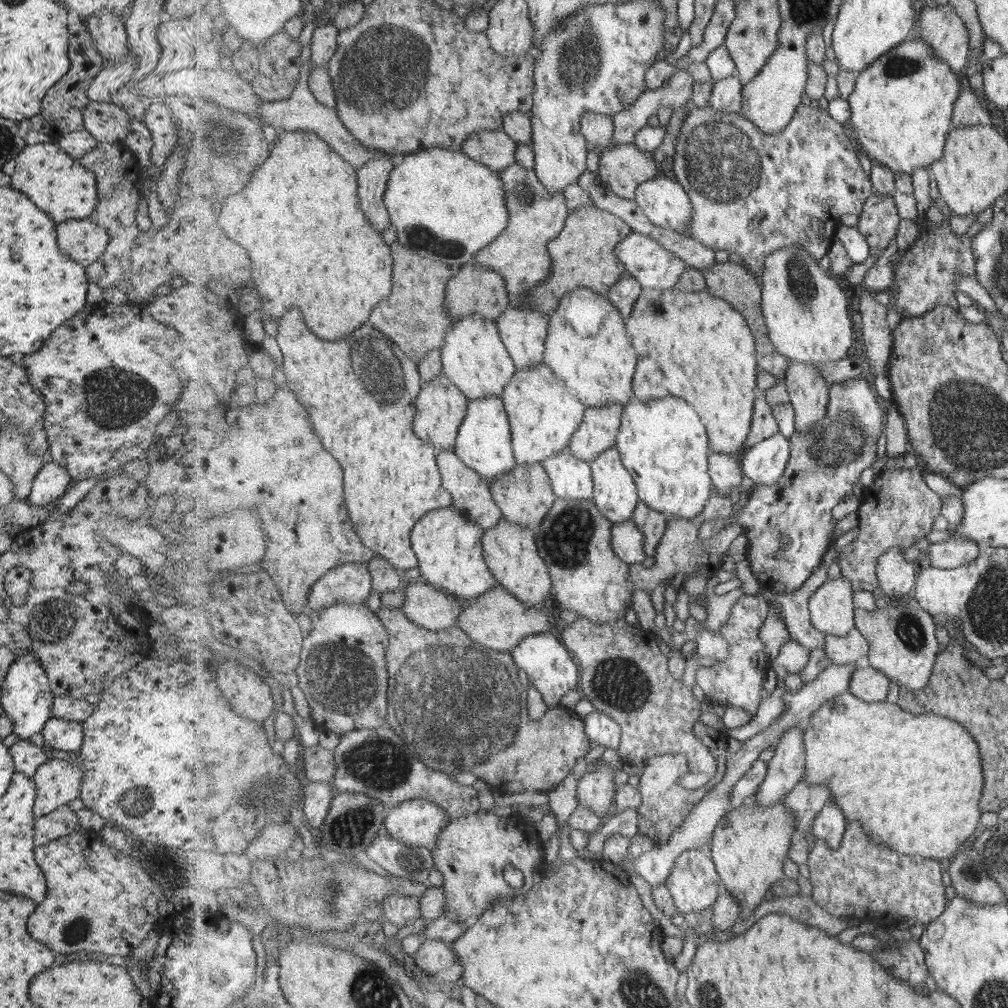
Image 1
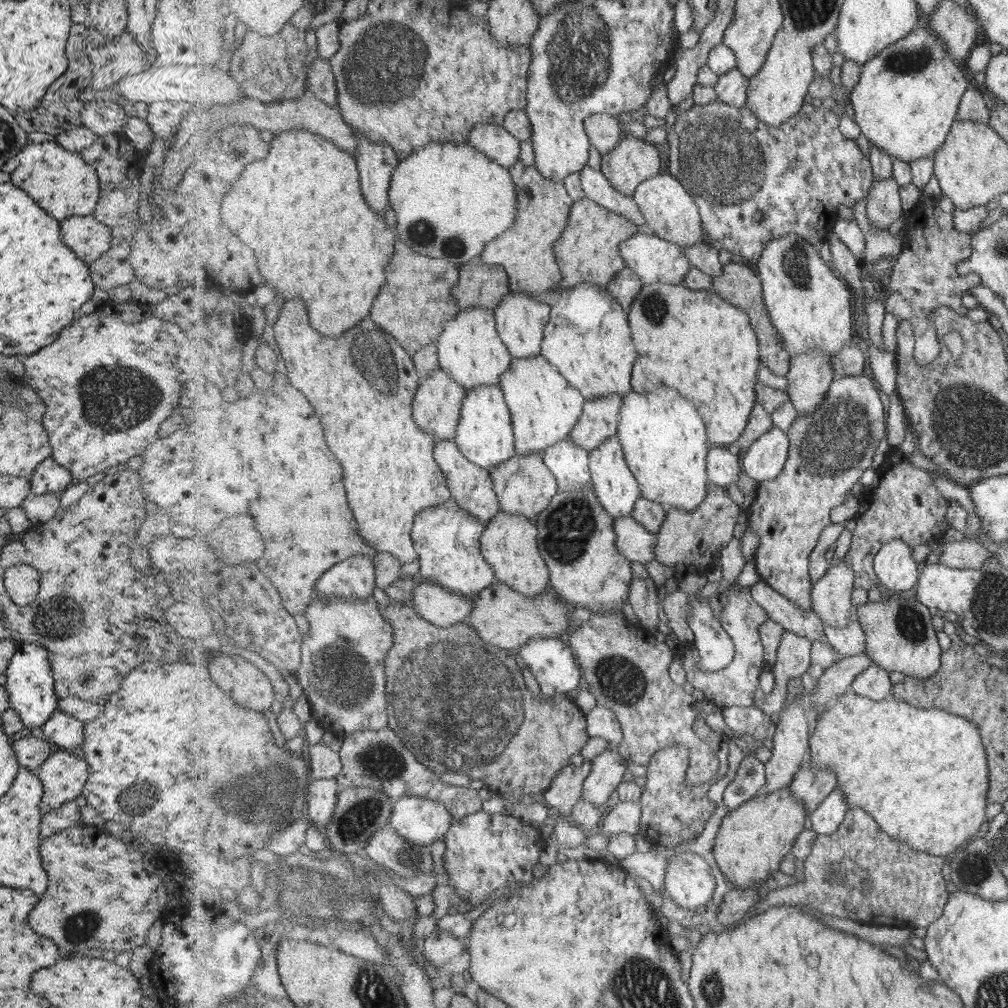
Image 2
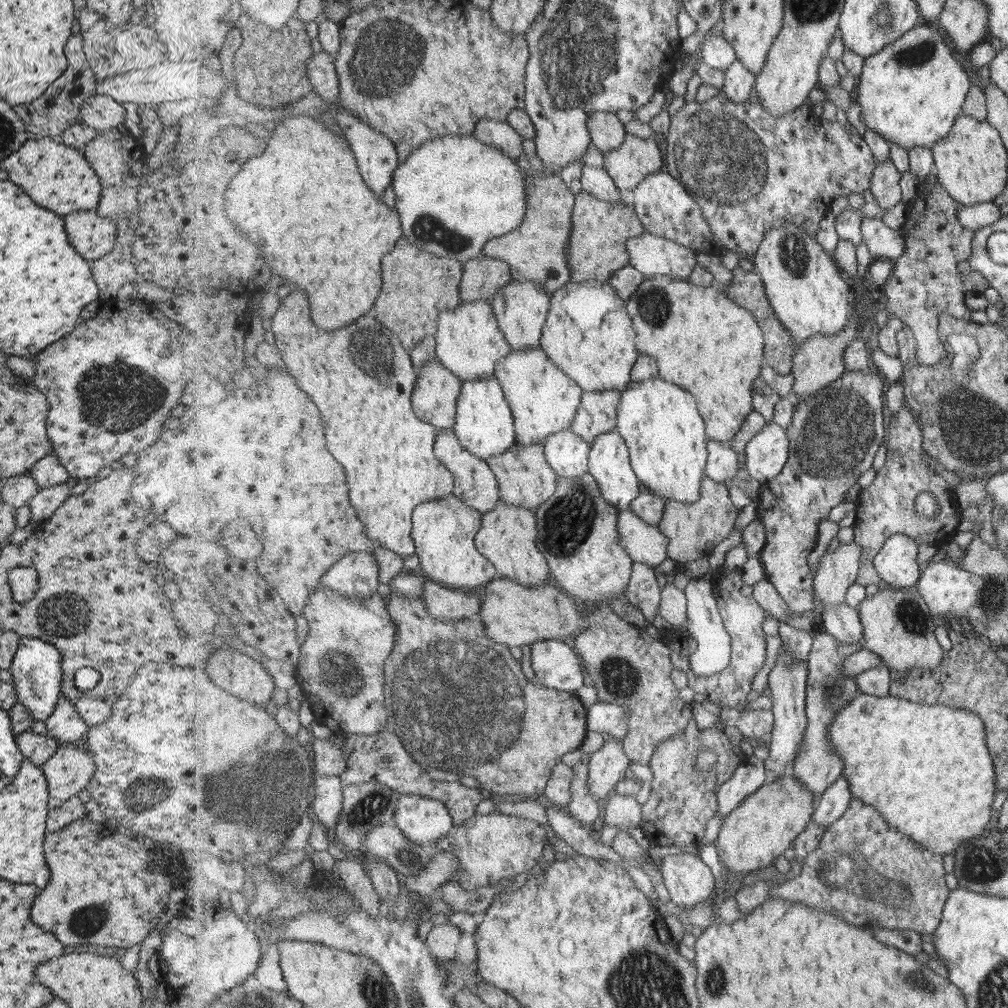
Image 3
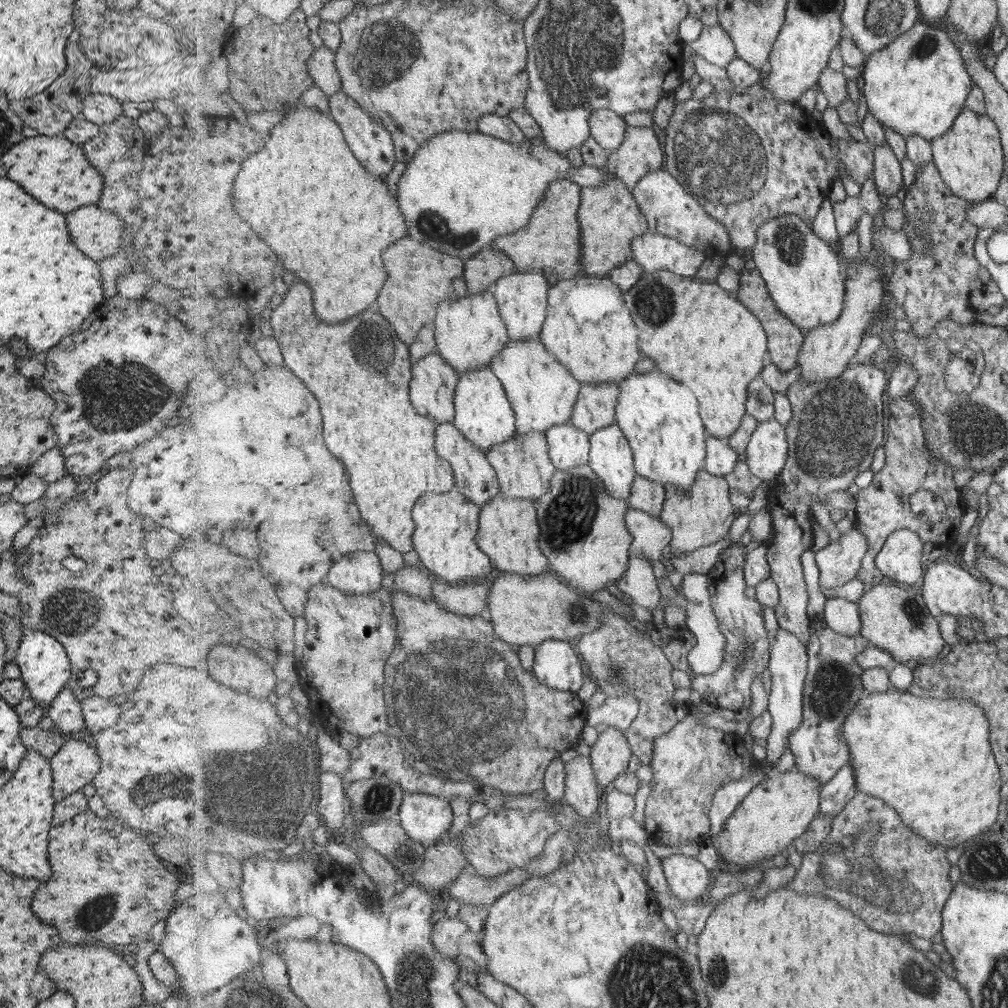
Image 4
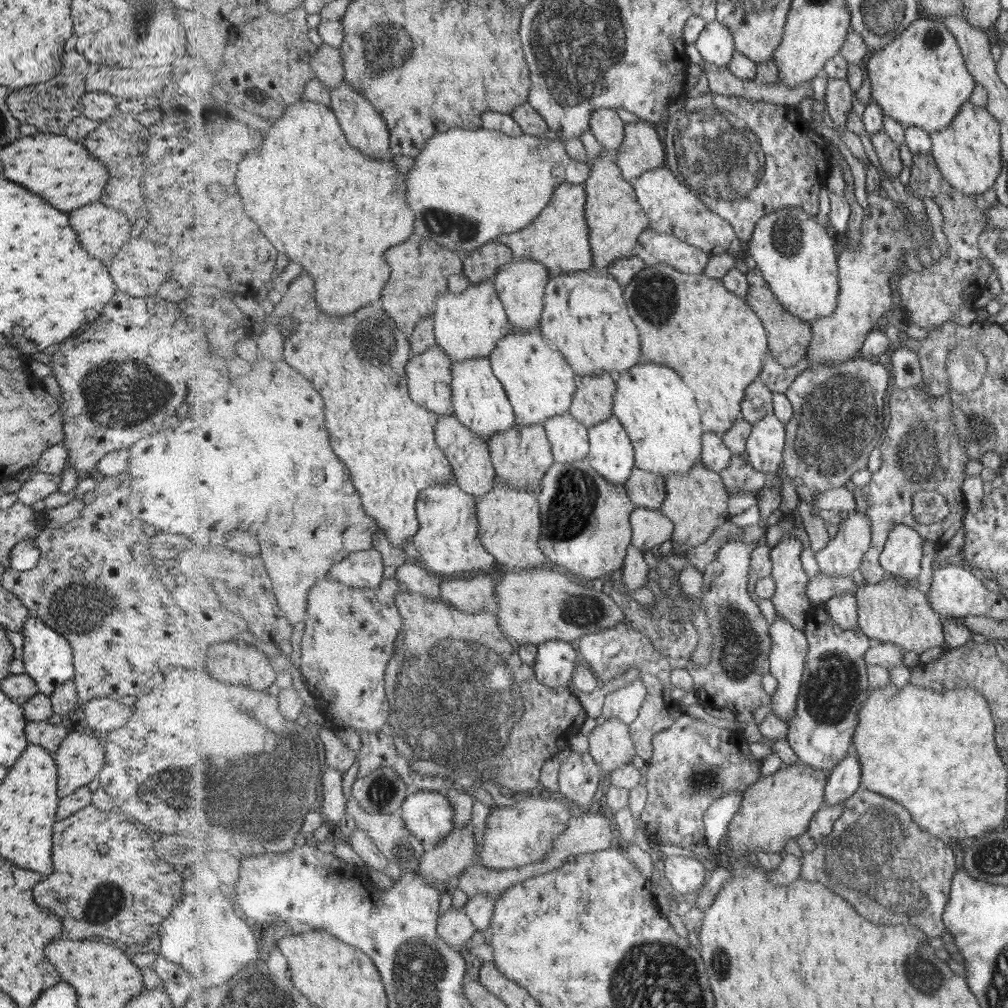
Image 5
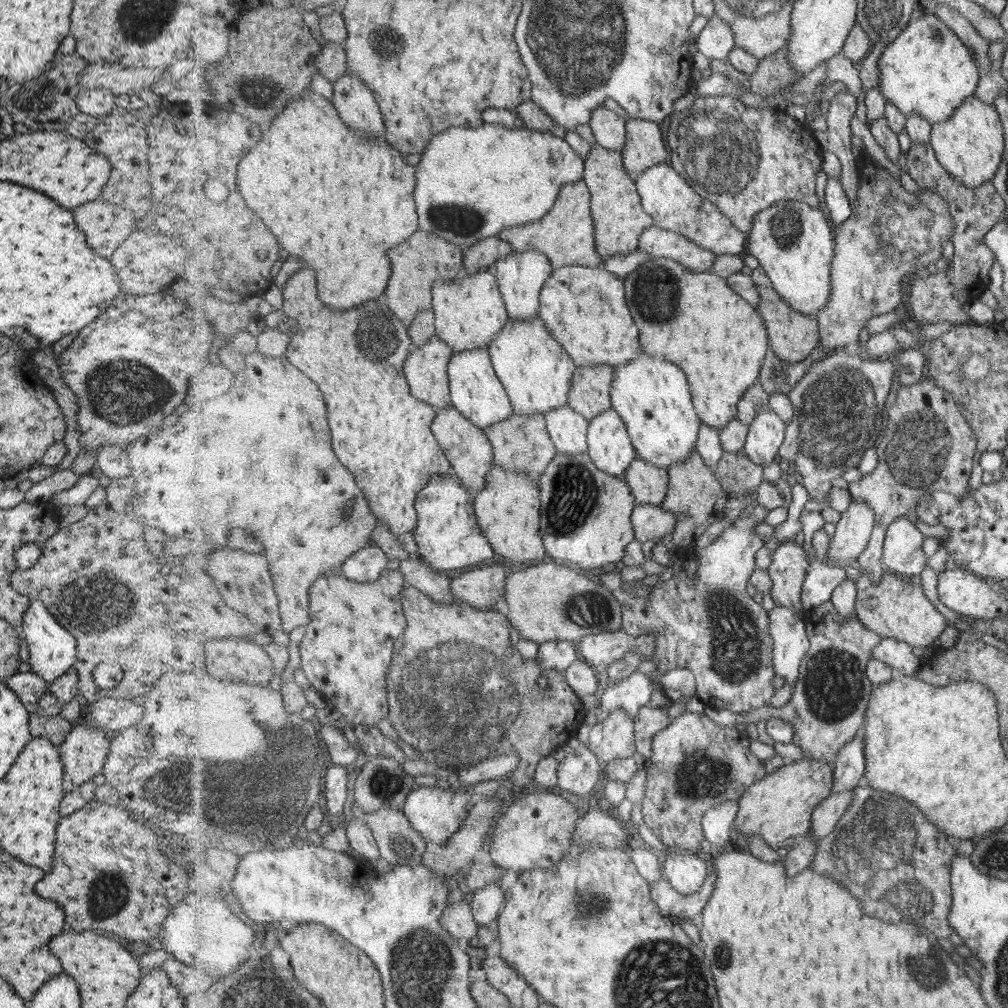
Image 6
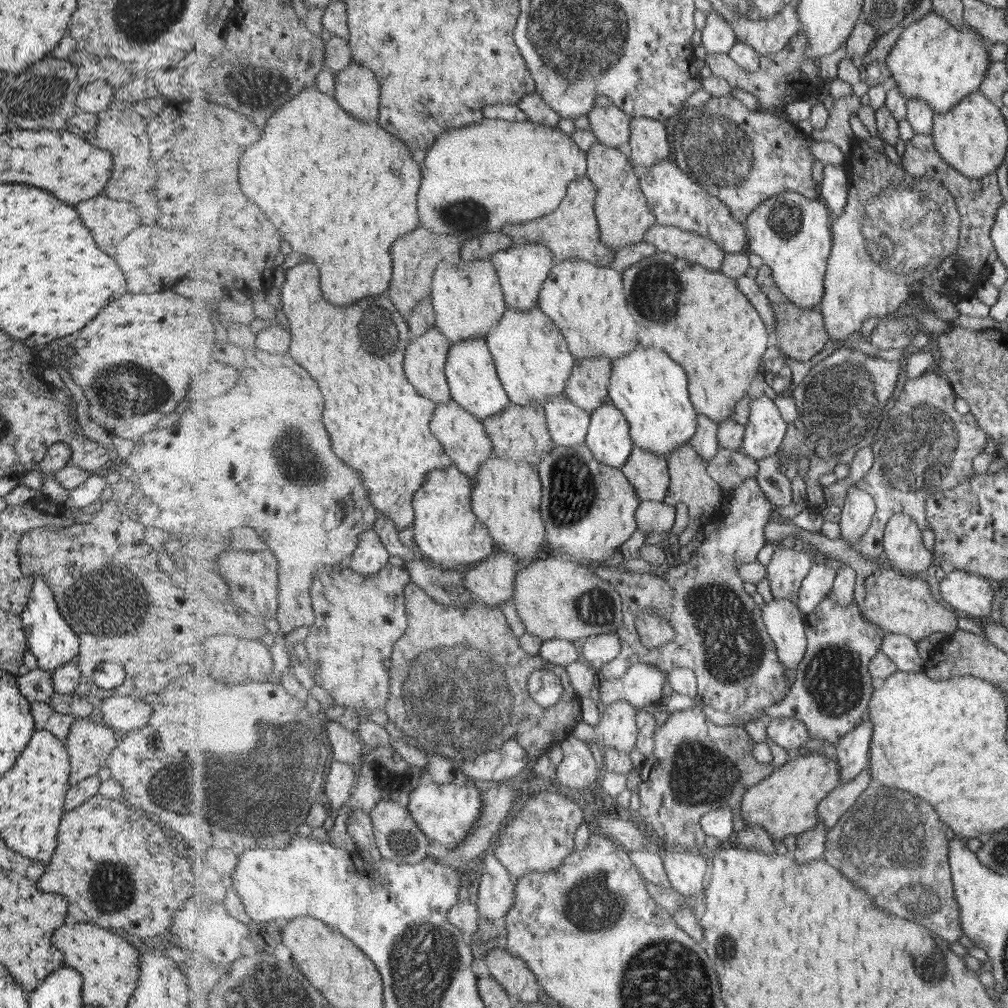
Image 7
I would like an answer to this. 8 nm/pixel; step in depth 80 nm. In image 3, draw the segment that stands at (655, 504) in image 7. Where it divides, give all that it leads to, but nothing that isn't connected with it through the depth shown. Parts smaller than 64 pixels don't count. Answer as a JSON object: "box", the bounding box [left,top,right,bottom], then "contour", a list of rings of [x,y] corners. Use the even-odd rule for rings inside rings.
{"box":[619,510,669,567],"contour":[[[623,510],[619,520],[622,544],[637,562],[655,567],[668,558],[669,539],[658,525],[649,524],[633,510]]]}

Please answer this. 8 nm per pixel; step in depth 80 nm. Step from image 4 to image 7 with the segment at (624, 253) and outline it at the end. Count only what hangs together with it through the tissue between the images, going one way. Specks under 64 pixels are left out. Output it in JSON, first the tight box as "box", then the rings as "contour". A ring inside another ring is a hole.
{"box":[587,140,656,250],"contour":[[[599,140],[587,154],[587,176],[600,193],[595,210],[604,243],[612,249],[621,250],[645,240],[648,230],[656,225],[656,215],[649,208],[648,196],[641,188],[640,171],[631,164],[630,157],[624,151],[609,148]]]}

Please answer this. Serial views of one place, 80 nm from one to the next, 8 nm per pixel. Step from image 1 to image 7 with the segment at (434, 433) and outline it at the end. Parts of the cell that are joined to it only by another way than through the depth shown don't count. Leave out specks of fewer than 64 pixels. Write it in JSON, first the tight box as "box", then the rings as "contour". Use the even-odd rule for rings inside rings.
{"box":[404,324,452,405],"contour":[[[435,324],[424,335],[412,338],[408,344],[404,358],[404,369],[408,379],[416,389],[427,398],[433,399],[438,405],[450,401],[452,394],[446,375],[446,362],[452,343],[446,334]]]}

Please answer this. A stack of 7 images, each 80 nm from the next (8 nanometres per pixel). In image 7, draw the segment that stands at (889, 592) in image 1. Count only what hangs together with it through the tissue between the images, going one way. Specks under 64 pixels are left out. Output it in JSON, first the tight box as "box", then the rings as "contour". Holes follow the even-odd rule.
{"box":[884,512,935,575],"contour":[[[907,512],[889,519],[884,532],[884,552],[892,566],[920,575],[935,562],[934,553],[923,544],[921,527]]]}

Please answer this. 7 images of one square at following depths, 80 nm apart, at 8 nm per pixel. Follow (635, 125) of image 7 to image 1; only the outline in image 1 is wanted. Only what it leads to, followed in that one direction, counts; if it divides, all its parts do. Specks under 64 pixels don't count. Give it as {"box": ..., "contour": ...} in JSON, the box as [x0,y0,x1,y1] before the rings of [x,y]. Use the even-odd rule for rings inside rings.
{"box":[597,143,658,200],"contour":[[[629,143],[605,150],[600,156],[597,174],[613,192],[633,200],[639,186],[658,177],[658,171],[652,153]]]}

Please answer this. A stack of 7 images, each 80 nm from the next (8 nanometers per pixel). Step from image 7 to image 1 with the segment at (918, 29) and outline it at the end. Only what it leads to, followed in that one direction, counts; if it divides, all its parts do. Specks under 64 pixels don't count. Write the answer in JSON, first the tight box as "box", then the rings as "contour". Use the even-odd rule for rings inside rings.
{"box":[847,38,961,176],"contour":[[[908,38],[900,45],[897,45],[892,51],[883,54],[882,57],[873,61],[867,70],[858,73],[855,90],[847,100],[851,107],[850,119],[855,129],[853,138],[856,138],[857,141],[861,143],[857,144],[857,154],[859,154],[858,150],[861,149],[865,156],[868,156],[871,163],[879,162],[879,164],[883,164],[883,166],[889,166],[891,172],[893,172],[895,176],[897,176],[897,174],[913,176],[915,170],[931,167],[937,160],[941,160],[943,157],[945,145],[947,145],[948,136],[953,127],[952,120],[956,109],[955,103],[957,102],[957,98],[959,98],[959,94],[961,94],[961,81],[959,81],[957,73],[950,67],[950,64],[944,58],[941,58],[925,39],[915,40],[913,38]]]}

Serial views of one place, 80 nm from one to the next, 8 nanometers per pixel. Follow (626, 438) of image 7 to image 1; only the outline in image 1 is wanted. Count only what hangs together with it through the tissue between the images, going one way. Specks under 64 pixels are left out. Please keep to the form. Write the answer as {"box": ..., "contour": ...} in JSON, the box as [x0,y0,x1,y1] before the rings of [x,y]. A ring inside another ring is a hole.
{"box":[590,446,640,524],"contour":[[[617,446],[604,450],[590,465],[594,478],[593,499],[601,512],[613,524],[633,518],[640,503],[640,492]]]}

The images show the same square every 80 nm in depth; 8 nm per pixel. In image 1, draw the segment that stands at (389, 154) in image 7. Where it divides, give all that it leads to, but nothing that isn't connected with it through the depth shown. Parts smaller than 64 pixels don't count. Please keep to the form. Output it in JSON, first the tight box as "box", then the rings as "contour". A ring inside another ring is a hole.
{"box":[219,131,393,340],"contour":[[[298,131],[280,133],[279,140],[274,143],[273,154],[271,154],[266,162],[261,166],[257,166],[257,170],[253,172],[251,184],[243,190],[243,194],[233,194],[227,198],[227,206],[223,208],[223,214],[220,214],[219,224],[222,226],[226,235],[235,242],[239,242],[241,246],[245,246],[249,250],[249,256],[253,260],[253,276],[259,288],[259,296],[261,296],[262,305],[260,307],[262,318],[267,319],[271,316],[279,318],[283,316],[283,312],[301,306],[301,310],[305,310],[305,320],[309,322],[308,327],[315,333],[321,334],[321,338],[325,340],[337,340],[347,336],[349,332],[355,332],[357,328],[361,328],[367,320],[371,310],[383,300],[392,295],[391,276],[393,276],[393,256],[391,256],[391,246],[385,242],[383,234],[373,228],[373,224],[365,218],[365,212],[361,210],[361,202],[359,202],[359,183],[358,172],[347,162],[343,160],[337,151],[333,150],[329,143],[322,139],[318,134],[313,131],[300,133]]]}

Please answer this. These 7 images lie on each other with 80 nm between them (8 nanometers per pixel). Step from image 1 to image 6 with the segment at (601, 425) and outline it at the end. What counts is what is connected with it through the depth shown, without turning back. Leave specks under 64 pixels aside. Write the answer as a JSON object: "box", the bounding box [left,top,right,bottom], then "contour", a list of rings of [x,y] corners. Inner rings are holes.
{"box":[568,365,616,422],"contour":[[[611,365],[578,367],[569,391],[568,404],[591,422],[612,406],[612,388],[616,378]]]}

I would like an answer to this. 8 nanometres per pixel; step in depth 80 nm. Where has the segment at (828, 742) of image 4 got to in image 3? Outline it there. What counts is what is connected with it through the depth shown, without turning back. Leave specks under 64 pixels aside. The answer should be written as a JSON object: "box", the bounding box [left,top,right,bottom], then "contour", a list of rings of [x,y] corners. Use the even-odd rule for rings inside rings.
{"box":[791,630,864,798],"contour":[[[827,630],[815,634],[815,646],[809,658],[809,685],[806,700],[808,727],[802,745],[793,762],[791,773],[801,779],[813,792],[816,798],[822,794],[843,774],[844,758],[832,749],[830,726],[836,720],[840,710],[847,709],[849,703],[861,694],[856,677],[846,677],[843,667],[849,655],[864,649],[864,642],[859,644],[843,644],[835,636],[827,634]]]}

